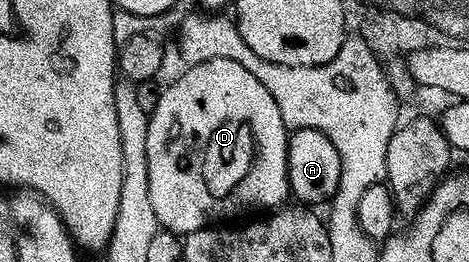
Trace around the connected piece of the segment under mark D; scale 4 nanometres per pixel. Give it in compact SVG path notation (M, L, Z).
M209 59L209 63L197 63L186 66L184 73L164 88L157 99L157 107L149 114L149 143L147 154L149 155L149 200L153 203L153 215L157 215L160 226L164 230L180 235L186 235L214 226L222 217L239 217L242 213L251 213L254 209L259 211L274 211L288 200L289 190L287 187L287 139L289 130L281 119L281 111L277 111L277 103L273 103L273 95L265 91L261 82L245 71L241 63L233 63L233 59Z

